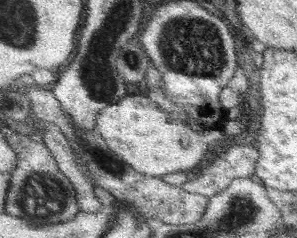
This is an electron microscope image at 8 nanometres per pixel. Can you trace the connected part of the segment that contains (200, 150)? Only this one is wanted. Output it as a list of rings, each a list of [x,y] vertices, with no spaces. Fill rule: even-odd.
[[[127,96],[123,101],[107,107],[98,116],[97,131],[109,142],[109,146],[121,154],[139,172],[163,177],[172,172],[189,173],[205,158],[211,158],[215,146],[226,137],[224,130],[204,130],[202,135],[185,123],[173,120],[161,110],[159,103],[151,102],[147,96]]]

